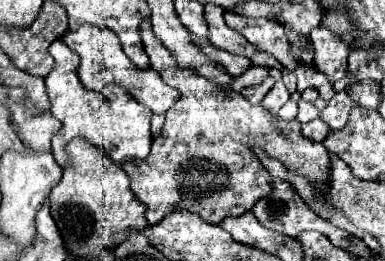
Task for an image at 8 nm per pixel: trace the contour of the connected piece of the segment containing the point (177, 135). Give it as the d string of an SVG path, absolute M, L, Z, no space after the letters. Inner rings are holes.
M149 18L143 20L139 32L151 68L165 80L165 84L181 92L179 102L165 114L163 132L153 138L149 156L143 162L125 166L131 190L147 208L145 218L149 224L159 222L165 214L175 210L195 212L211 224L217 224L225 216L241 216L249 212L259 198L271 192L271 176L249 152L249 146L261 146L269 156L313 180L317 190L327 188L329 154L323 144L305 138L301 134L301 122L277 120L263 106L253 106L241 94L245 88L261 84L269 77L265 67L252 66L241 76L231 78L231 84L219 86L205 76L191 72L191 68L179 68L171 52L167 52L151 32ZM211 162L217 166L211 166Z

